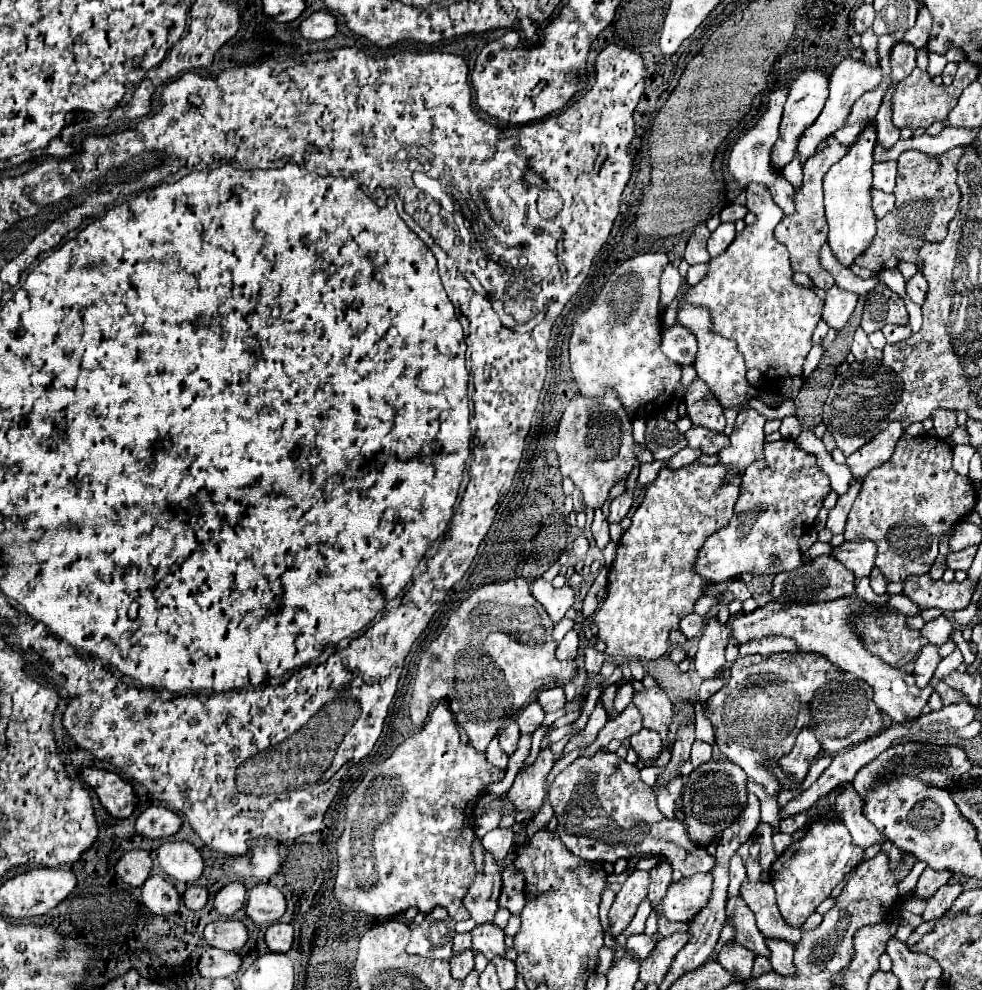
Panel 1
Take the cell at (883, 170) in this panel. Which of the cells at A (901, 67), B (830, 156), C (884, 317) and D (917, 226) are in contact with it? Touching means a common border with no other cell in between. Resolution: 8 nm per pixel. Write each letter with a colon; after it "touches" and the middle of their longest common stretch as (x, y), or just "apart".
A: apart
B: apart
C: apart
D: touches (896, 176)

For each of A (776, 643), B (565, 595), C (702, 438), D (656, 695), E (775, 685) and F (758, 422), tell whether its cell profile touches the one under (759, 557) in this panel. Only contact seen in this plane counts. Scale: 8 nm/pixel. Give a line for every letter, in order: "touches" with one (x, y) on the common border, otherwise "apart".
A: apart
B: apart
C: apart
D: apart
E: apart
F: touches (756, 458)

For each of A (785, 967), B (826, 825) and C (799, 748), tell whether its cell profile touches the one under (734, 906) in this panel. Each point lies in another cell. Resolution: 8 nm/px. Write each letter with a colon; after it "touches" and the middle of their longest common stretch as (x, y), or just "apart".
A: touches (767, 947)
B: apart
C: apart

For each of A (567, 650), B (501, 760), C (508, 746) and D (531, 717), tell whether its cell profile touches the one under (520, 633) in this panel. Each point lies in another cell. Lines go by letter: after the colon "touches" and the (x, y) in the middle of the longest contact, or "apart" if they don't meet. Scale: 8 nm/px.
A: touches (559, 659)
B: touches (489, 743)
C: touches (503, 727)
D: touches (523, 707)

